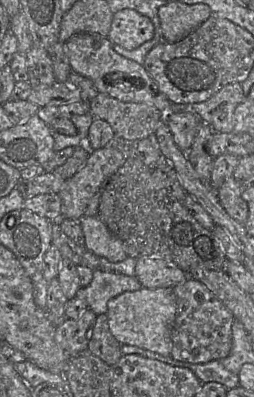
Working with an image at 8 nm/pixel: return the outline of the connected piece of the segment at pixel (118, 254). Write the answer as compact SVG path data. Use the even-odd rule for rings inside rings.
M82 216L78 221L84 234L84 246L88 250L111 262L122 261L128 257L122 242L97 216Z

